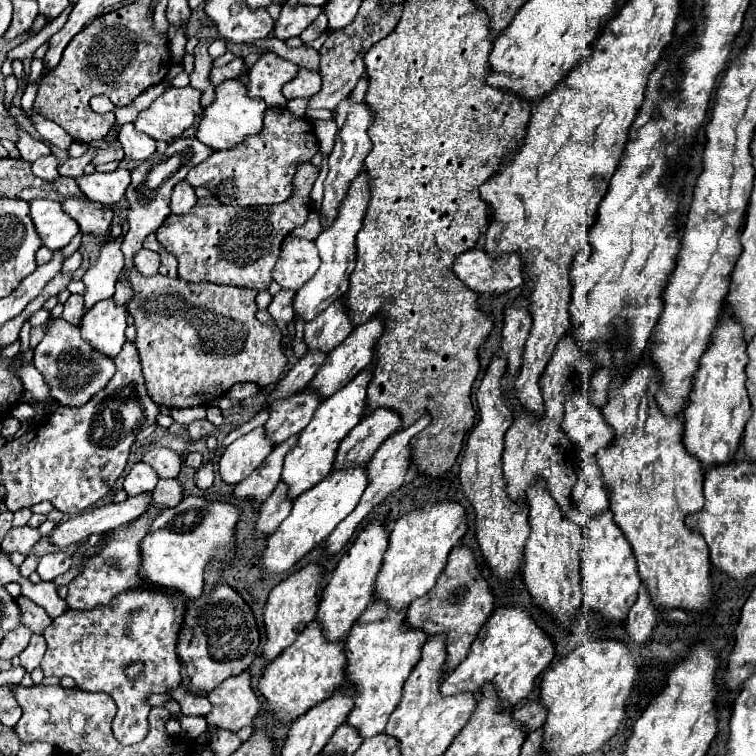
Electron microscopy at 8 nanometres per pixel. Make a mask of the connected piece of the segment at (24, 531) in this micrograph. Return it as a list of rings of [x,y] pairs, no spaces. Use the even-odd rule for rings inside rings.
[[[28,525],[24,527],[14,527],[10,529],[6,535],[4,535],[4,541],[2,541],[2,549],[12,553],[12,551],[18,551],[22,555],[28,555],[30,549],[40,541],[40,533],[38,529],[32,529]]]

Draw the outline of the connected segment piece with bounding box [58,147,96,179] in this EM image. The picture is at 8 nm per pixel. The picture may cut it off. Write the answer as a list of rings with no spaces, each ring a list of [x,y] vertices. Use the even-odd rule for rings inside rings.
[[[90,147],[82,157],[76,157],[76,159],[70,157],[64,165],[58,167],[60,175],[62,175],[62,177],[72,177],[72,179],[82,177],[82,175],[84,175],[84,167],[86,167],[88,163],[92,163],[92,157],[94,157],[94,155],[96,155],[96,149]]]

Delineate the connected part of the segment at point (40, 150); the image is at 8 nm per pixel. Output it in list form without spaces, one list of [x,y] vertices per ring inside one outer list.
[[[18,129],[18,141],[16,141],[16,147],[20,149],[22,159],[26,159],[26,161],[36,161],[36,159],[40,159],[40,157],[52,153],[52,149],[50,149],[48,143],[30,137],[30,135],[24,133],[22,129]]]

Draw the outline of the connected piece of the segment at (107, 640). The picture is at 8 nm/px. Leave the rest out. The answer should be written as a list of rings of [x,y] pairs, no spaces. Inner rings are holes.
[[[128,591],[116,599],[114,605],[100,605],[88,611],[78,611],[78,609],[68,609],[60,617],[56,617],[50,627],[44,631],[44,639],[48,643],[46,655],[42,659],[42,671],[46,677],[56,675],[56,677],[72,677],[82,691],[104,691],[114,697],[118,705],[118,719],[114,719],[114,735],[118,741],[124,745],[138,743],[140,739],[146,737],[148,733],[148,713],[150,705],[146,703],[146,697],[150,693],[164,693],[172,691],[182,683],[180,677],[180,663],[174,653],[176,647],[176,635],[180,629],[182,621],[182,603],[176,599],[170,599],[164,593],[156,591]],[[132,661],[142,661],[146,669],[136,677],[128,679],[124,677],[124,667]]]

